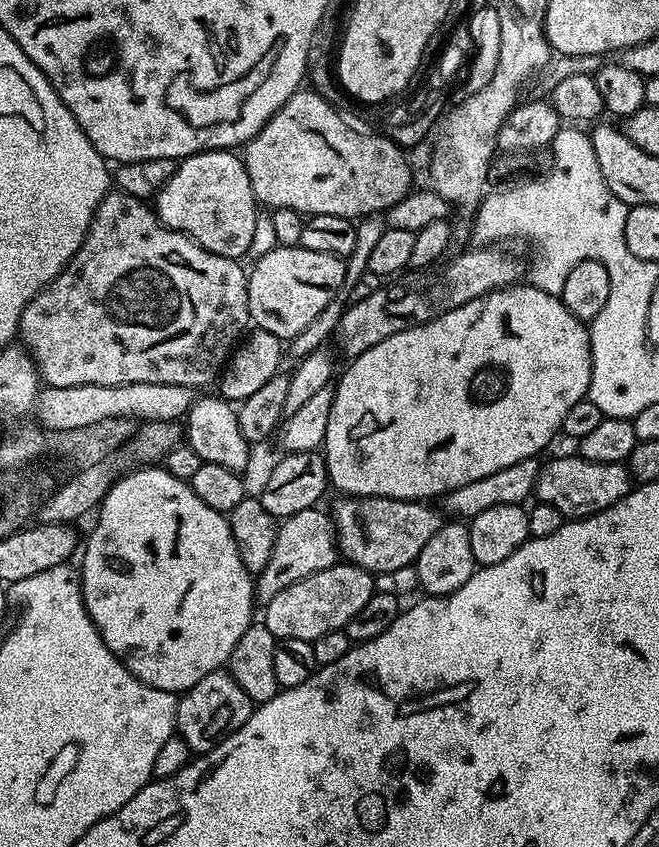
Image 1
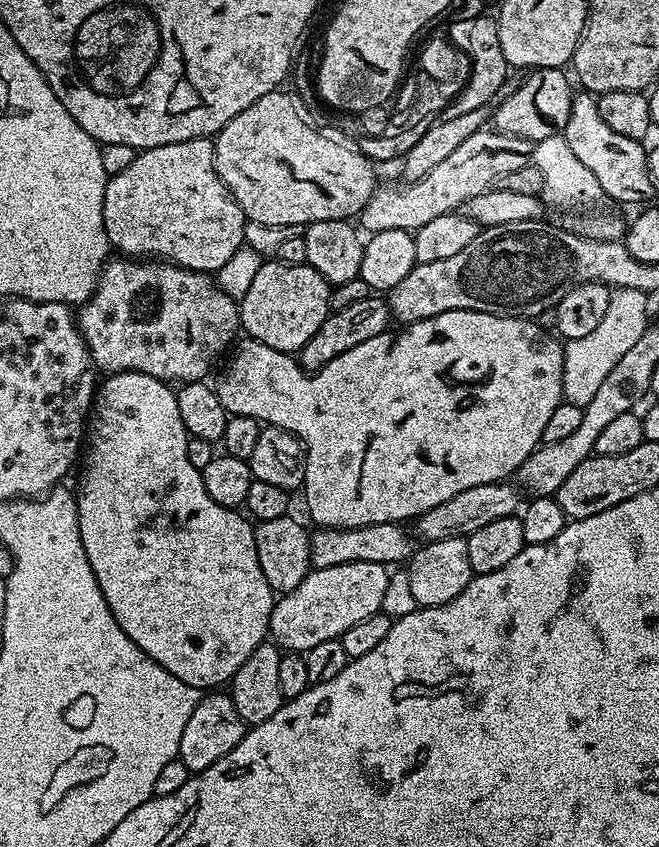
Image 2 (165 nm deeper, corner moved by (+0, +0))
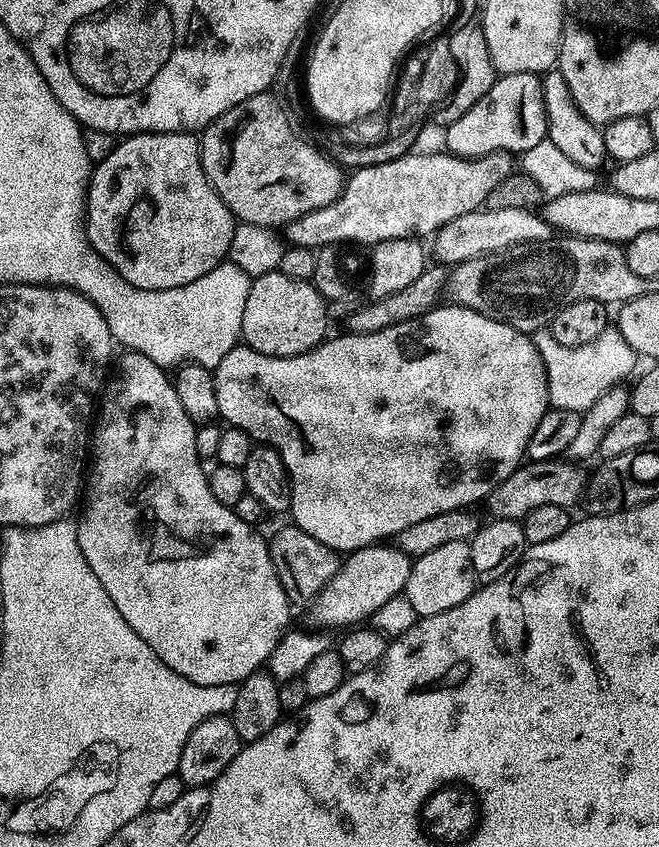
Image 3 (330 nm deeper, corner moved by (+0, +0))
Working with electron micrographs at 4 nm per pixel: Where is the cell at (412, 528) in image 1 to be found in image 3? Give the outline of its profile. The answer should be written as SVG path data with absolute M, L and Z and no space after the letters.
M555 458L546 461L531 461L521 463L519 468L510 474L498 487L491 492L486 501L486 506L492 510L491 515L497 520L518 520L523 521L530 510L535 510L538 506L562 506L563 508L575 509L575 504L579 505L584 499L584 494L588 486L589 473L583 472L579 463L568 458Z

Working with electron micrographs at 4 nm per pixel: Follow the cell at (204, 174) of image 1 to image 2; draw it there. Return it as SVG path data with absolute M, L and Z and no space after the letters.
M205 138L202 140L174 142L170 146L145 148L137 151L134 162L130 162L130 166L126 166L126 170L109 176L106 194L102 202L102 218L104 219L104 229L108 235L109 245L115 251L116 248L120 251L117 253L139 254L144 258L159 258L161 261L169 264L175 264L178 268L188 268L191 272L207 272L209 274L219 273L220 268L226 266L226 262L230 262L230 257L233 256L234 250L238 250L245 243L244 227L246 227L246 221L244 219L244 211L241 210L236 199L231 196L228 188L218 178L216 167L214 166L214 150L212 149L212 145L213 141Z

